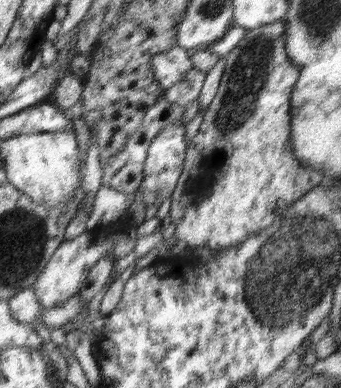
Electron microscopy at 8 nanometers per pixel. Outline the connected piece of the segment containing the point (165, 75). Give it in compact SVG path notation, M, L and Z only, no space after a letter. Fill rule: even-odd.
M174 46L168 52L156 53L153 56L151 69L154 80L164 92L176 82L184 80L186 74L193 69L190 53L185 48Z

